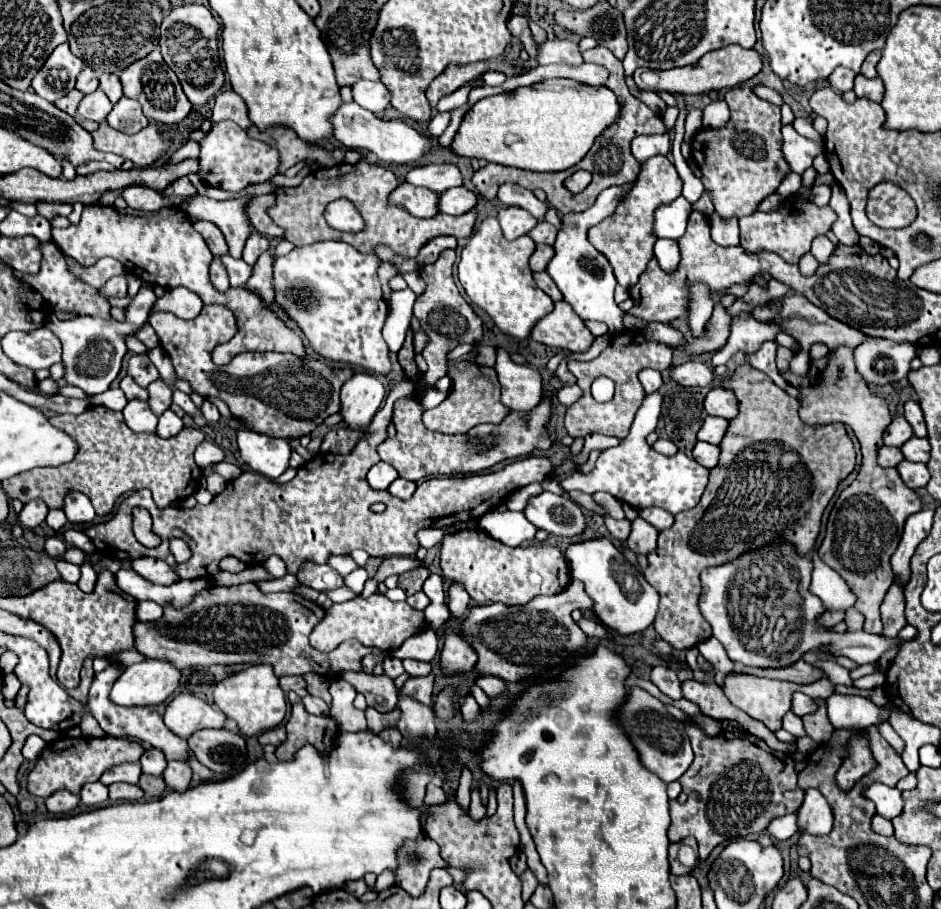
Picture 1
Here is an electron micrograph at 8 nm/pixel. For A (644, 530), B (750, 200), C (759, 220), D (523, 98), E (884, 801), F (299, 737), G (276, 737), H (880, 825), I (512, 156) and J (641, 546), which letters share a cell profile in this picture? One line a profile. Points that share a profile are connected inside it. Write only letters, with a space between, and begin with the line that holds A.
A J
B
C
D I
E
F
G
H

